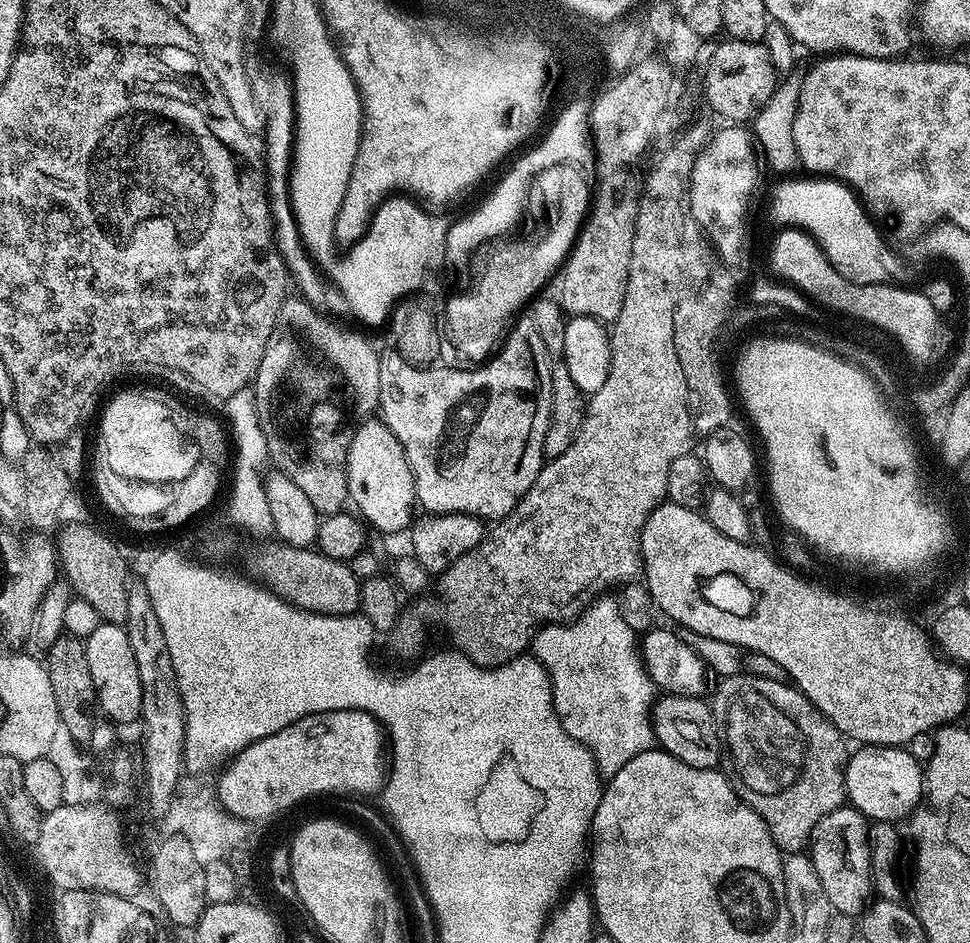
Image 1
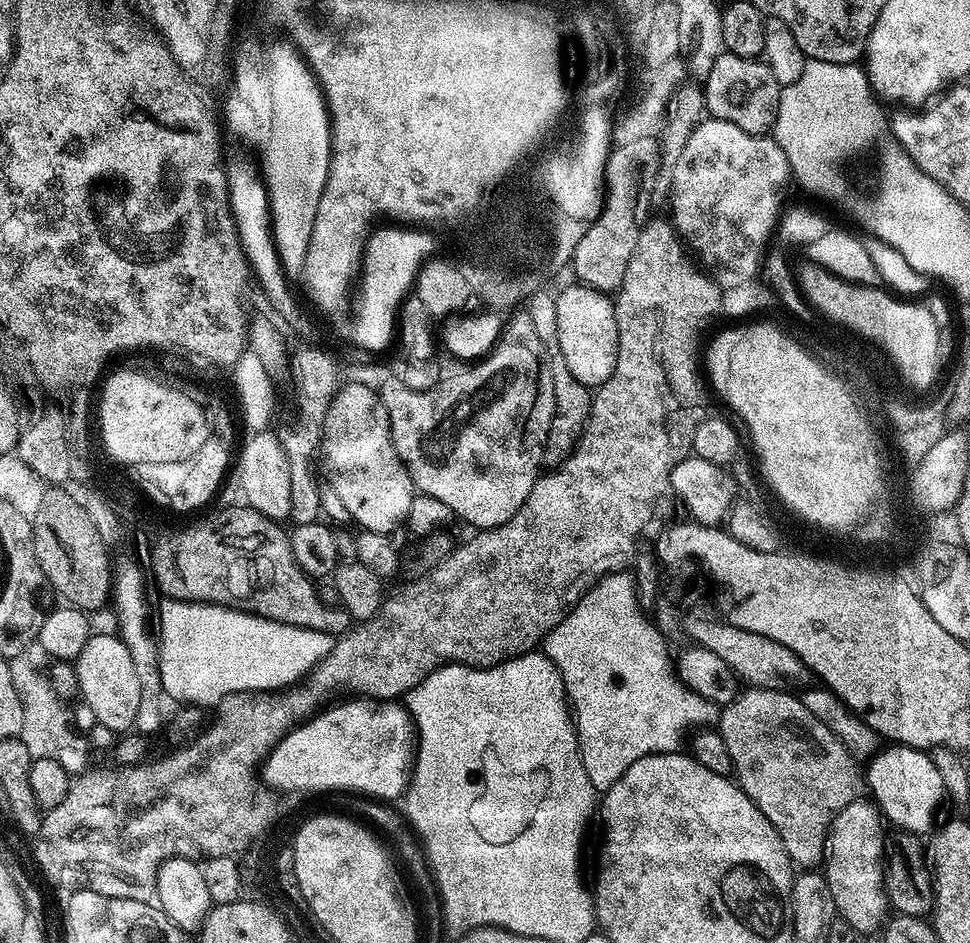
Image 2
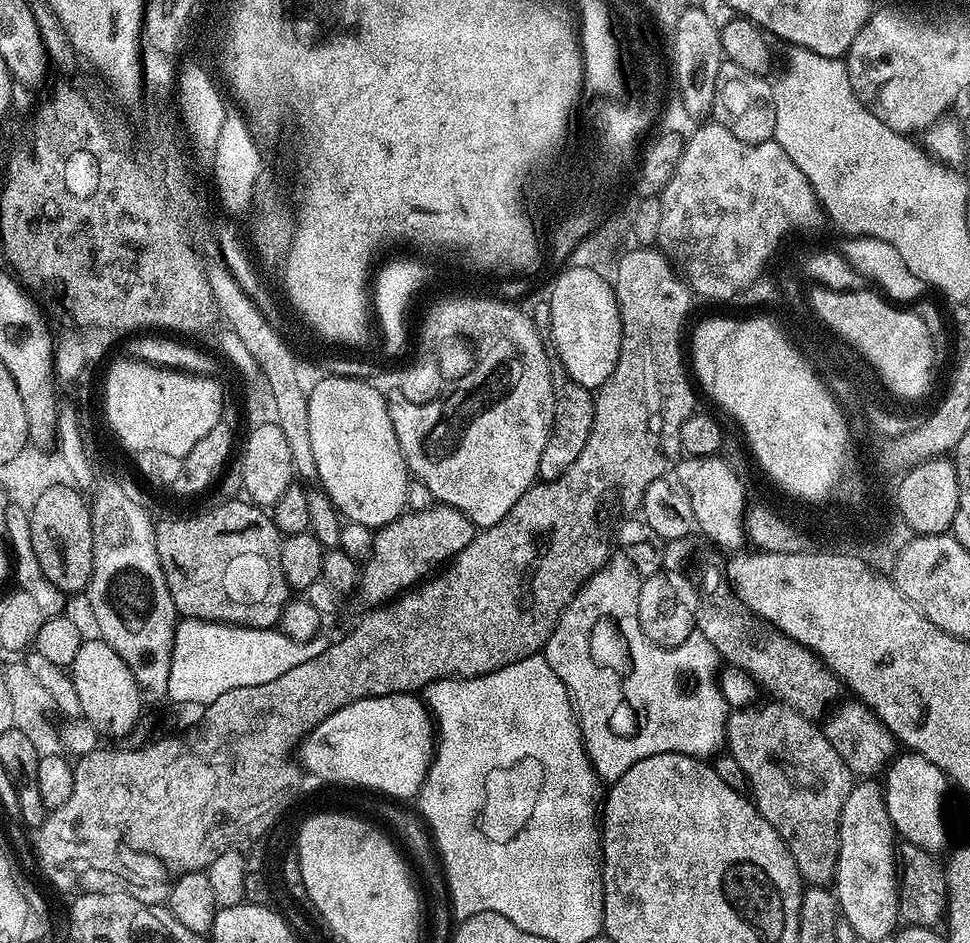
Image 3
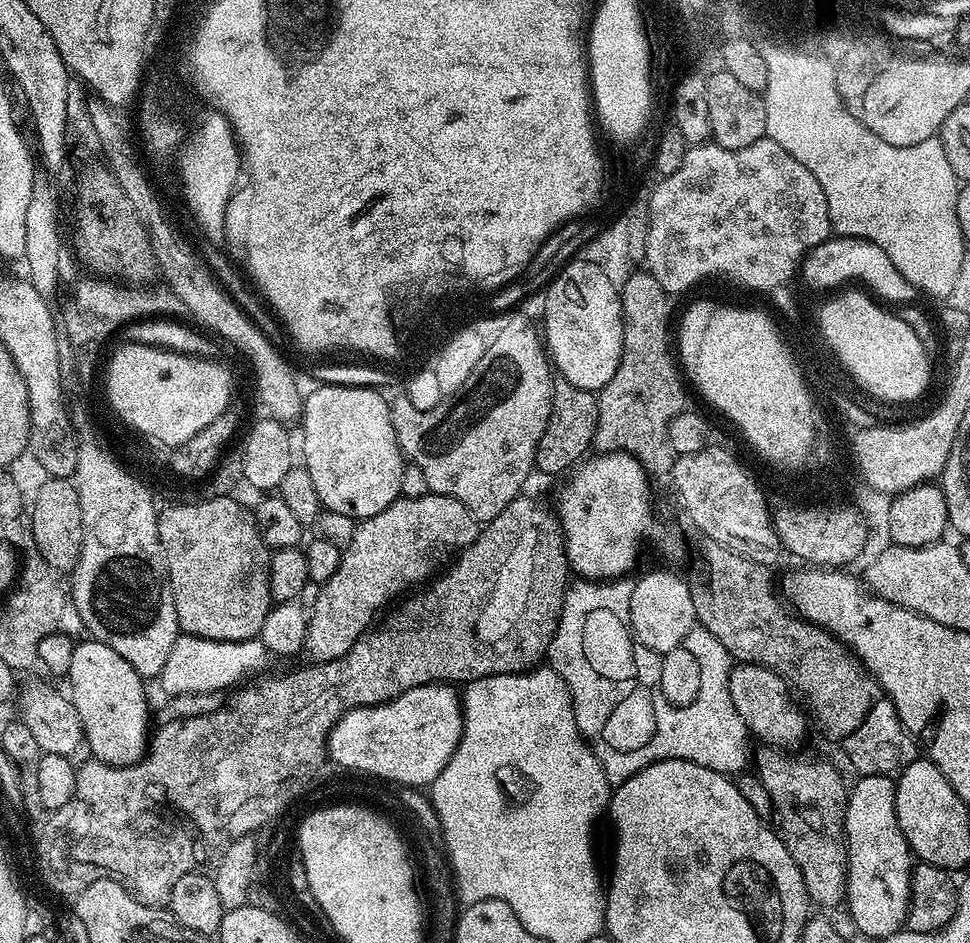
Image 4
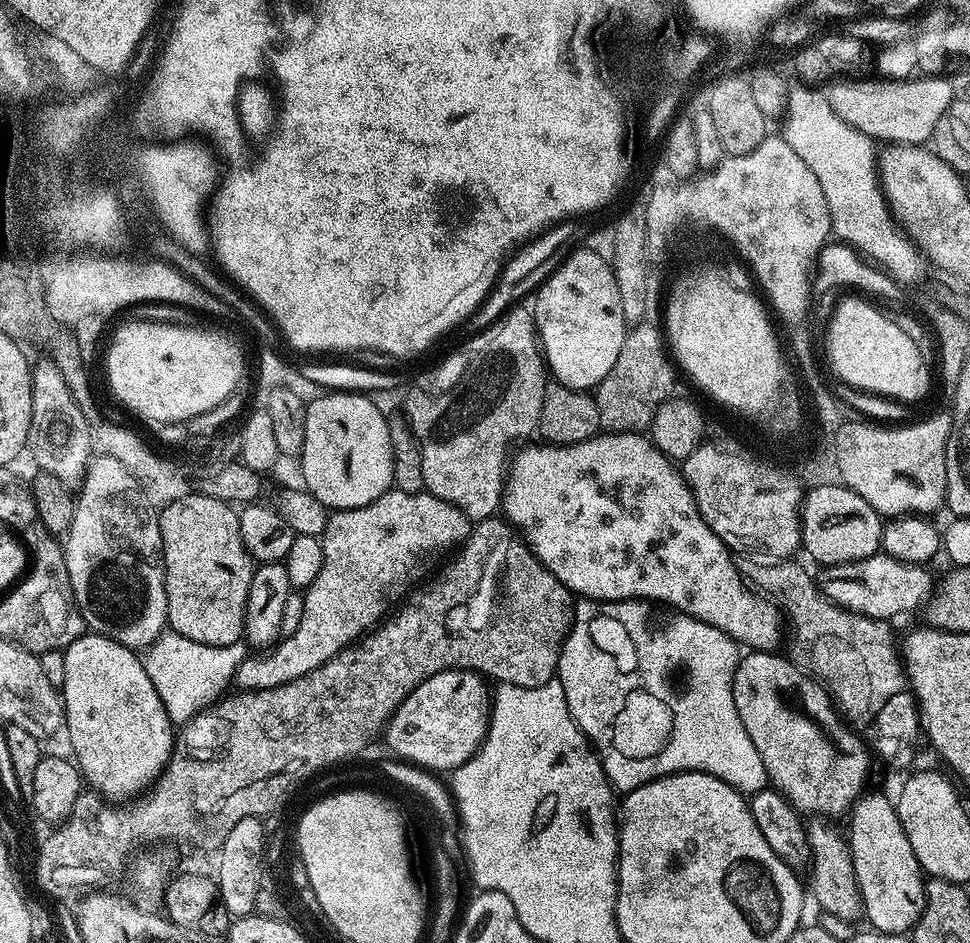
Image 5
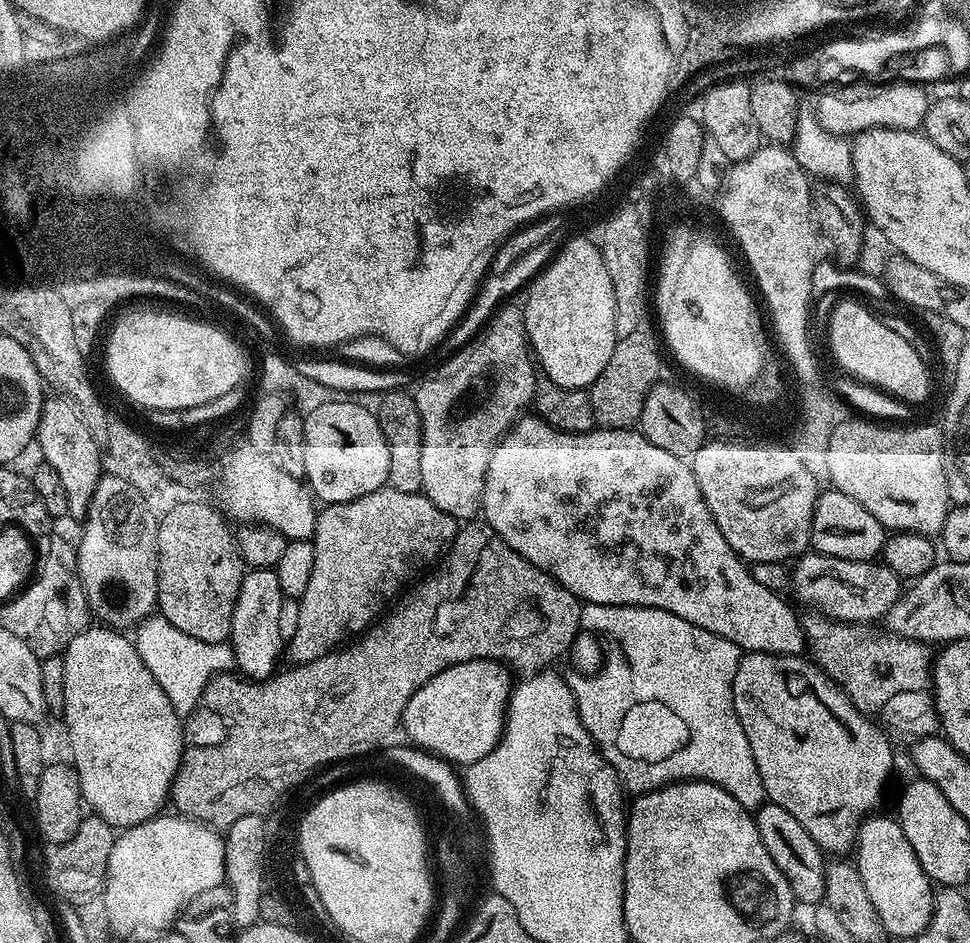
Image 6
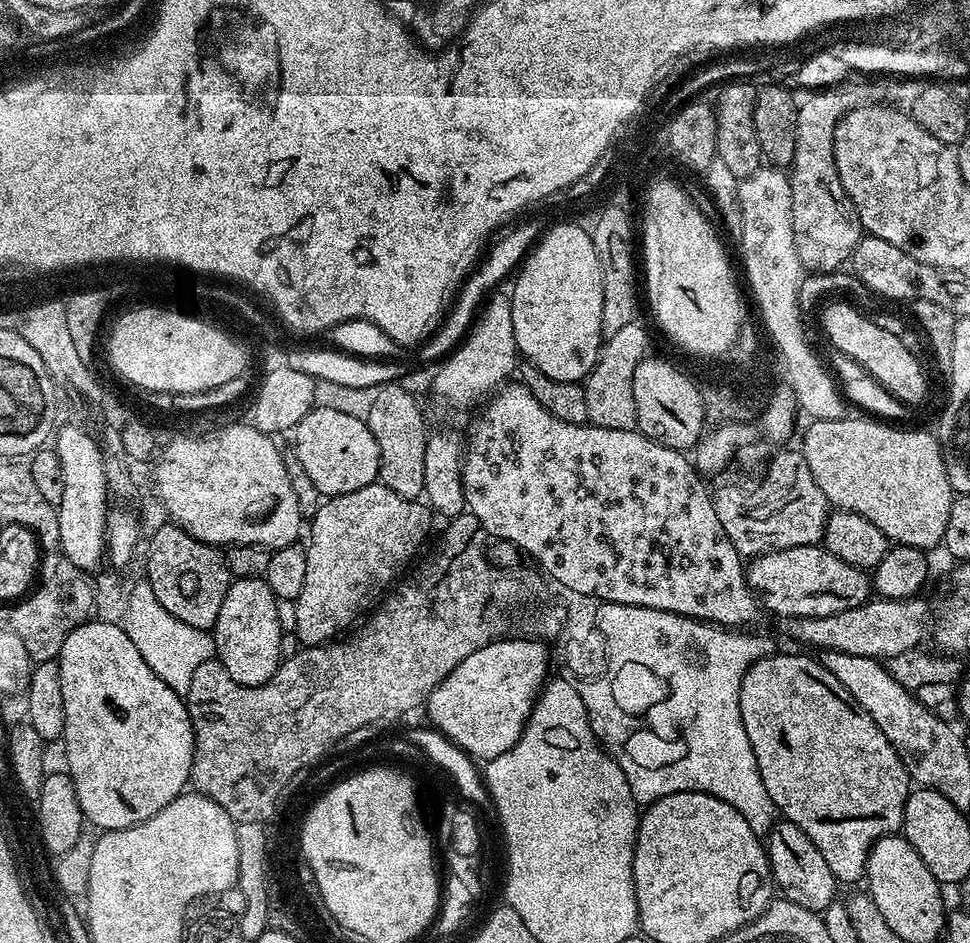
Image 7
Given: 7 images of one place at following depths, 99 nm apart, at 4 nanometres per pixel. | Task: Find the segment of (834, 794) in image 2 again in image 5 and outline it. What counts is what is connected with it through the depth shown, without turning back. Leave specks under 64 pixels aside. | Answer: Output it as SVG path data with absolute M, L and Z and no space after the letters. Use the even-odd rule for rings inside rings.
M812 818L807 821L808 842L812 851L810 859L810 873L812 872L812 888L810 884L810 896L816 899L816 904L820 907L819 911L823 914L834 914L834 918L846 918L856 922L861 919L864 911L864 903L860 897L860 887L858 878L854 874L854 862L852 861L852 848L848 844L847 835L840 832L832 824L833 821L828 818Z

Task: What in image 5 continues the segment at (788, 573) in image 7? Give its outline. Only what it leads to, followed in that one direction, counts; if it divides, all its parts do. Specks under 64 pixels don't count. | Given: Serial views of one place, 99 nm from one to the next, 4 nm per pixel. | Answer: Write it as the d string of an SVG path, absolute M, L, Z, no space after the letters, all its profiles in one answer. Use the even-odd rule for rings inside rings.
M877 554L849 564L833 564L825 567L822 591L829 600L848 612L869 616L871 620L891 621L892 616L912 612L916 607L927 605L934 592L932 576L922 564L898 562L898 558Z

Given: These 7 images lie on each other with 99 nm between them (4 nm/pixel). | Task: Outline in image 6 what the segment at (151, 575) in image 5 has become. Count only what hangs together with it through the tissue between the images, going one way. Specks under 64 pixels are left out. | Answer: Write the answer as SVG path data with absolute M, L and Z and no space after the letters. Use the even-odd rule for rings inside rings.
M112 474L101 475L84 514L84 528L77 541L76 567L88 598L88 611L101 625L113 630L132 630L157 611L157 526L159 519L146 509L129 482Z

